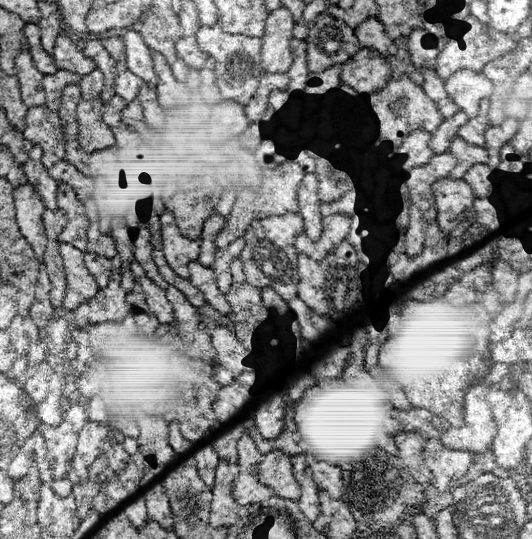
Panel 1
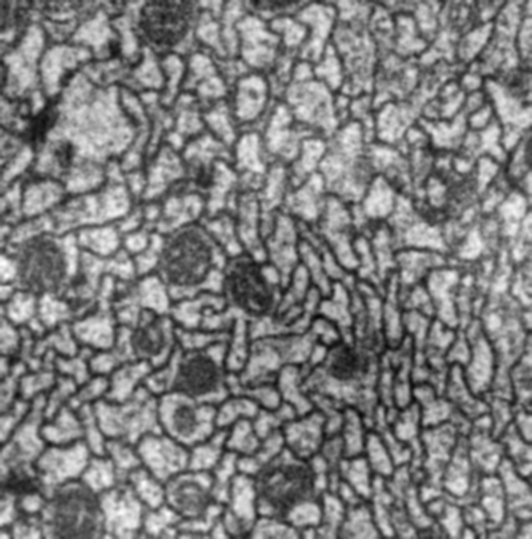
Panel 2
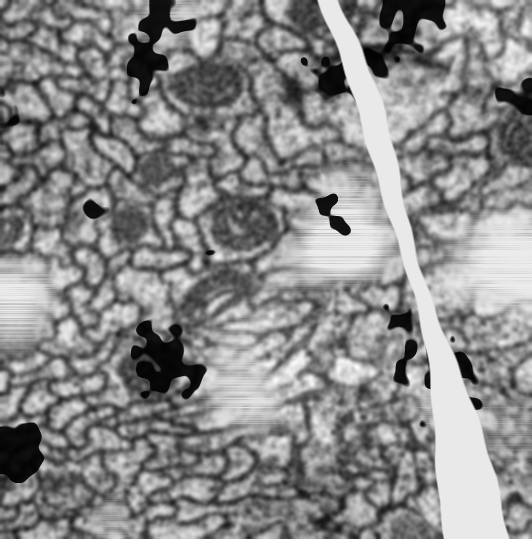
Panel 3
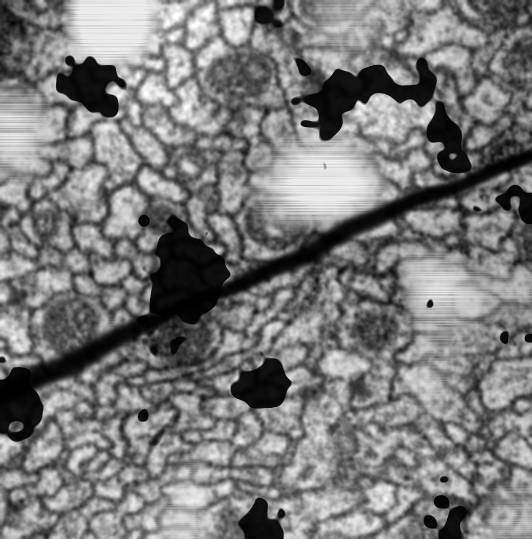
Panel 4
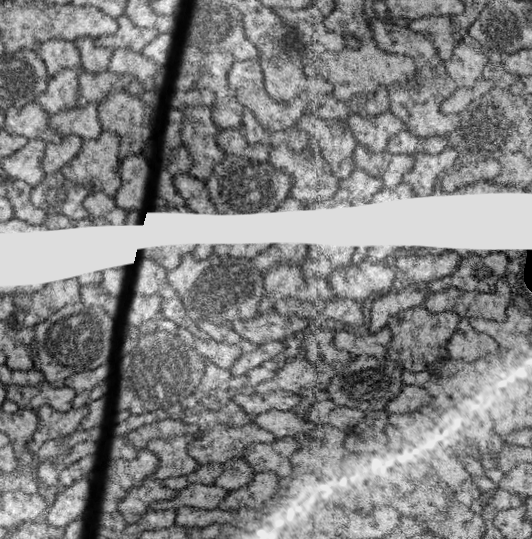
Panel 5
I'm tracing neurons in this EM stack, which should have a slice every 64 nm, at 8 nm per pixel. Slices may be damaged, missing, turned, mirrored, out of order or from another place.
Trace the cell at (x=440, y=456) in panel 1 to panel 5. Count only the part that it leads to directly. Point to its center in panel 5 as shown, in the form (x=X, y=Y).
(x=466, y=69)

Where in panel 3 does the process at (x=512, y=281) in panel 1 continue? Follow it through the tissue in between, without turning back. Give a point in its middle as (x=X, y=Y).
(x=275, y=40)

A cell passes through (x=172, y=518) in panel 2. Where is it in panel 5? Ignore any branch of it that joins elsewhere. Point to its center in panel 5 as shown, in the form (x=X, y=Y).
(x=28, y=166)

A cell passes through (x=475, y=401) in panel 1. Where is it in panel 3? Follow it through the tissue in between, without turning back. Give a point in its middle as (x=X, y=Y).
(x=481, y=24)

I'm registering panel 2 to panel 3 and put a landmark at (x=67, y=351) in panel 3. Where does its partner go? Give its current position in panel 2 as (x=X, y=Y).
(x=314, y=432)

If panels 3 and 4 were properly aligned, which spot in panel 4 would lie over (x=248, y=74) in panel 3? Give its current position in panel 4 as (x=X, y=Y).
(x=273, y=67)

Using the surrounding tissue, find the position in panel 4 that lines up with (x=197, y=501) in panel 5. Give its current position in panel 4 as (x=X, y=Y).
(x=211, y=456)

